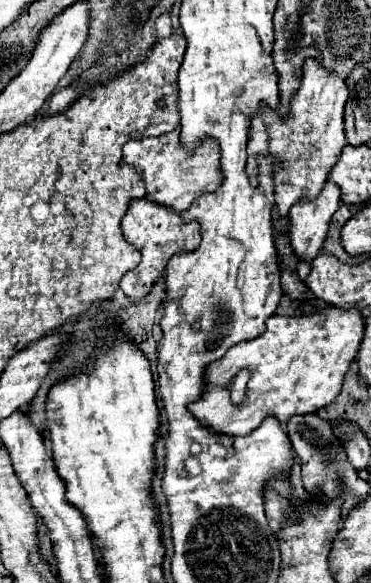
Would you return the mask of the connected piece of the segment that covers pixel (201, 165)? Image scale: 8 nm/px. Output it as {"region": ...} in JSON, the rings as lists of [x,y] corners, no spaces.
{"region":[[[179,129],[165,133],[161,137],[143,137],[129,141],[123,147],[123,163],[139,167],[147,187],[149,201],[161,203],[163,207],[169,207],[175,213],[183,213],[191,207],[197,195],[213,193],[221,185],[217,143],[207,139],[195,151],[187,151],[179,141]]]}

